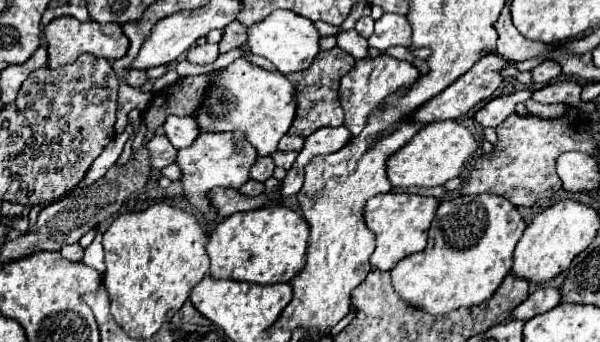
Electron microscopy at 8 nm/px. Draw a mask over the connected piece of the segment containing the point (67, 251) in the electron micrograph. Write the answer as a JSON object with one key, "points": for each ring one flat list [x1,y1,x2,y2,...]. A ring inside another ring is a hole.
{"points":[[66,244,66,246,62,246,60,254,62,254,66,260,80,262,80,260,82,260,82,254,84,254,84,250,80,248,80,244]]}

